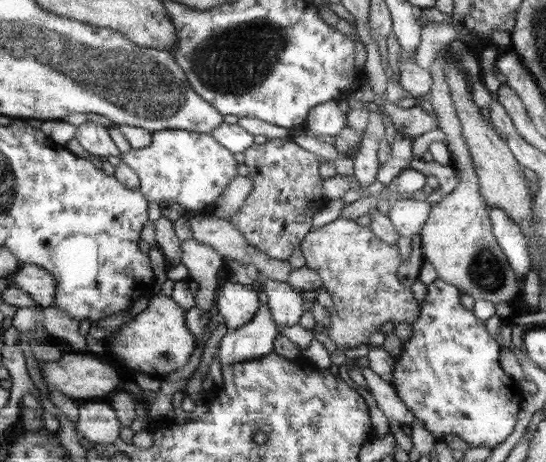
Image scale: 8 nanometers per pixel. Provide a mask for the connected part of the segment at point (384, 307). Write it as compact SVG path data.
M338 217L322 227L314 227L305 236L302 243L302 252L306 259L305 266L315 270L323 280L323 286L330 292L334 308L329 313L330 324L324 327L324 332L337 345L337 350L331 355L331 361L337 367L348 365L350 360L345 357L345 350L356 349L358 345L366 343L374 332L389 327L398 322L414 324L421 316L421 305L413 295L413 289L404 286L397 275L398 267L402 262L396 244L382 239L376 240L376 234L370 236L368 226L358 226L354 220Z

